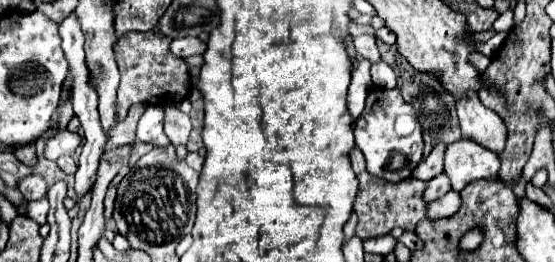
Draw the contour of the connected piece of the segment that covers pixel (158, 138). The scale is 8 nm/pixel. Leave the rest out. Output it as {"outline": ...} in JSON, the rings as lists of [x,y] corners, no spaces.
{"outline":[[[148,105],[144,115],[138,121],[138,131],[136,131],[138,141],[150,143],[154,147],[166,147],[168,137],[162,131],[162,107],[160,105]]]}

